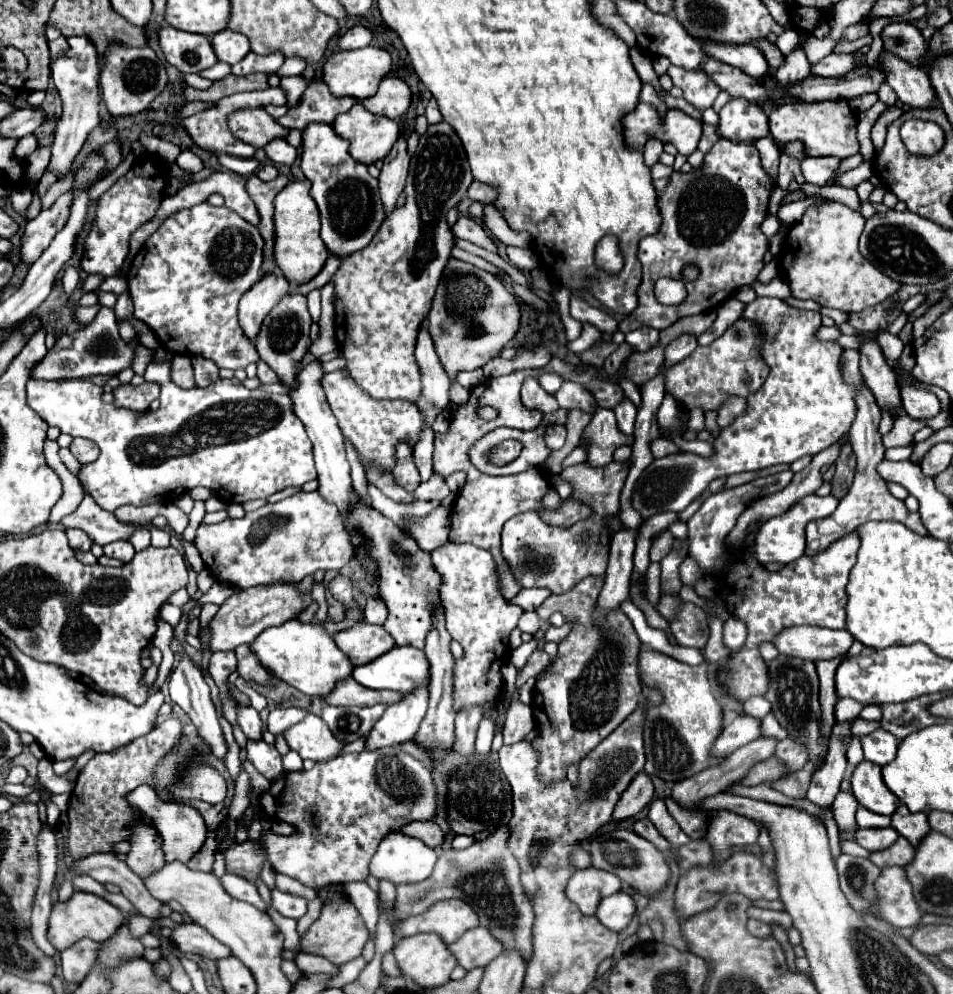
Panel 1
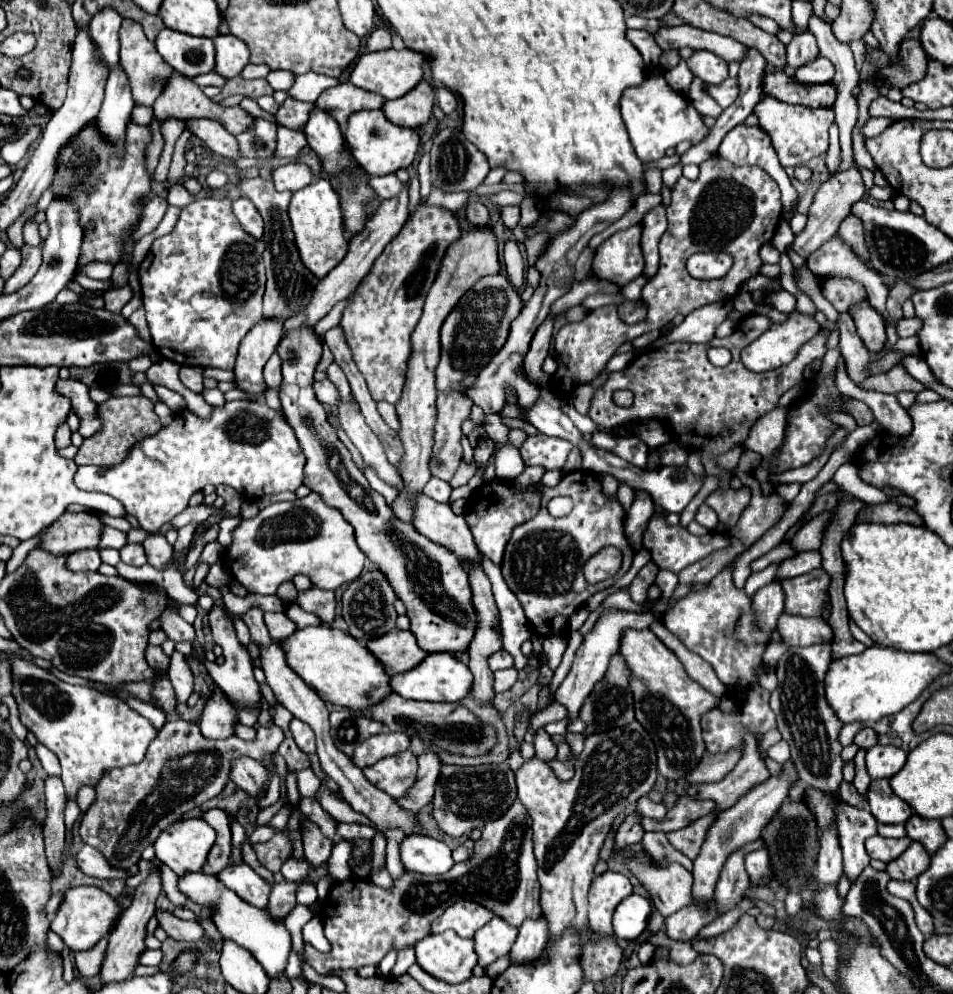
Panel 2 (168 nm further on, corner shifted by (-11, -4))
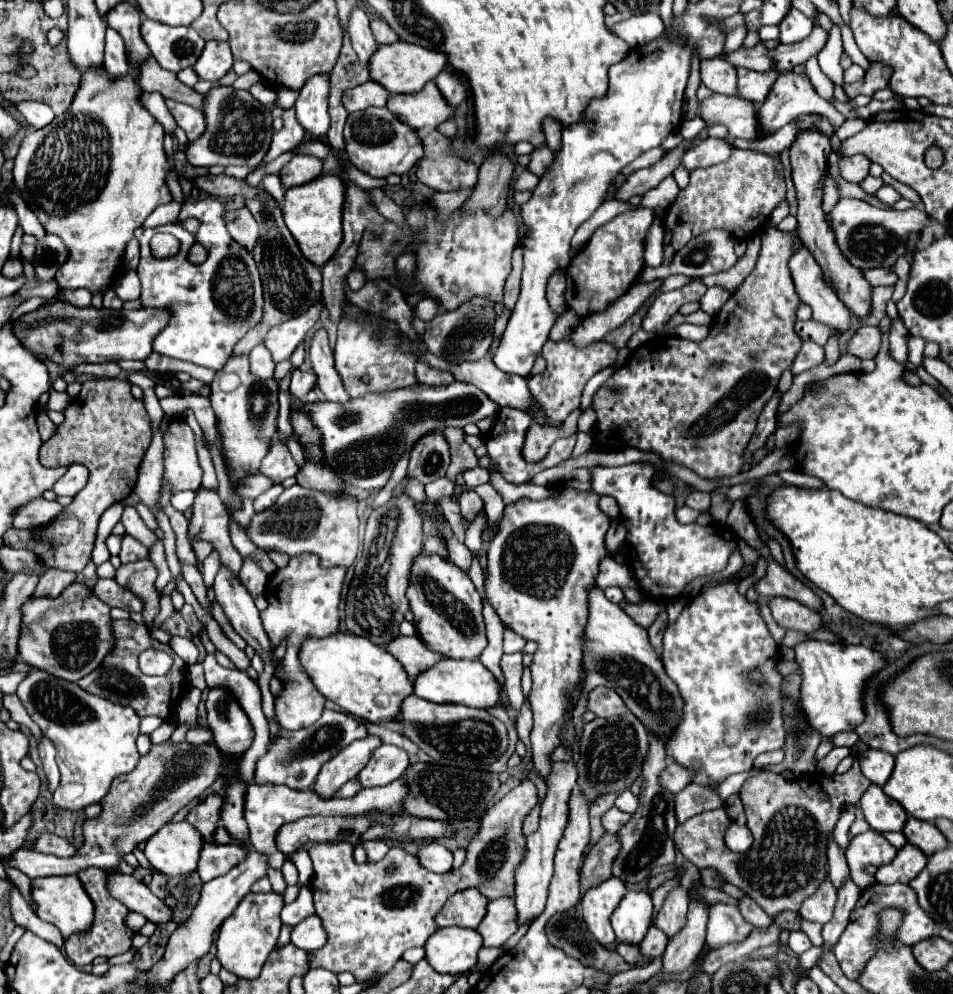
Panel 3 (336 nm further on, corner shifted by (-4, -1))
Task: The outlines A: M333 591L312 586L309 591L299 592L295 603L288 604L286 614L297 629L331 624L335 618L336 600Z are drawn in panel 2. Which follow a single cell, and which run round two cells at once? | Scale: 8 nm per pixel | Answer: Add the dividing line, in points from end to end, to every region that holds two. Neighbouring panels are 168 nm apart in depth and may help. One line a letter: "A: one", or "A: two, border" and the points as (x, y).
A: two, border (295, 603), (305, 611), (313, 612), (323, 623)

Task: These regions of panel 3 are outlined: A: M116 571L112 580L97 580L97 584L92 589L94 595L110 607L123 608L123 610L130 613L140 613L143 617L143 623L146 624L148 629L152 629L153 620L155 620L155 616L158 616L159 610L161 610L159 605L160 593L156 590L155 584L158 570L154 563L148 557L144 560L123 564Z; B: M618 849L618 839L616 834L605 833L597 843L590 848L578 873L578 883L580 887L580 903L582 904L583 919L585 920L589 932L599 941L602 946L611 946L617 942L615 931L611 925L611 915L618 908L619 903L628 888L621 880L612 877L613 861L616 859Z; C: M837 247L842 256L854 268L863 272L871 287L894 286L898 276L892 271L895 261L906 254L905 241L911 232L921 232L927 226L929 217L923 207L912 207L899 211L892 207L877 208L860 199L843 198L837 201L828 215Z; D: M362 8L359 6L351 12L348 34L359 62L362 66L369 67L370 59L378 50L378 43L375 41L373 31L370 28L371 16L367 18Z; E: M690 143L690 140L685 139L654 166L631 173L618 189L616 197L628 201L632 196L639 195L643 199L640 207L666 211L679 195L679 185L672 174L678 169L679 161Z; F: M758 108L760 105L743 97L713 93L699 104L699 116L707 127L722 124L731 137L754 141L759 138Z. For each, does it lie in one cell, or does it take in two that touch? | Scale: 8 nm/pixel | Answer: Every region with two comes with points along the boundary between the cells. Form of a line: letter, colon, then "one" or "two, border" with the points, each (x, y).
A: two, border (113, 579), (126, 590), (130, 590), (140, 600), (143, 605), (140, 612)
B: two, border (612, 877), (591, 887), (581, 898)
C: two, border (891, 269), (871, 267), (863, 272)
D: one
E: two, border (672, 175), (667, 175), (642, 196)
F: one

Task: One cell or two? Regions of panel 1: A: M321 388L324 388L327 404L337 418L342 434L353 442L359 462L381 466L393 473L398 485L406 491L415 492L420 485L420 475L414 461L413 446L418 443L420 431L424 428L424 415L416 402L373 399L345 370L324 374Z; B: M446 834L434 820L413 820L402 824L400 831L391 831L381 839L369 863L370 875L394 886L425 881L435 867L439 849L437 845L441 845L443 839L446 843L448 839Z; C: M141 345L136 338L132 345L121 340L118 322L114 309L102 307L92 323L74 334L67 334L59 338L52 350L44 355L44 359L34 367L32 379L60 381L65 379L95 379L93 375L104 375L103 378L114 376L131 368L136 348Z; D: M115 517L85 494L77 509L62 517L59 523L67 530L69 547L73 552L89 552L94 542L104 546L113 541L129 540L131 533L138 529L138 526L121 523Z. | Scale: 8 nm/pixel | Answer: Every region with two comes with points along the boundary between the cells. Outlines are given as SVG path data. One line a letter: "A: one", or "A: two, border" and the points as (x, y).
A: two, border (412, 447), (405, 441), (400, 442), (396, 446), (392, 471)
B: two, border (399, 831), (419, 838), (436, 849)
C: one
D: two, border (67, 530), (69, 528), (79, 528), (94, 541)

